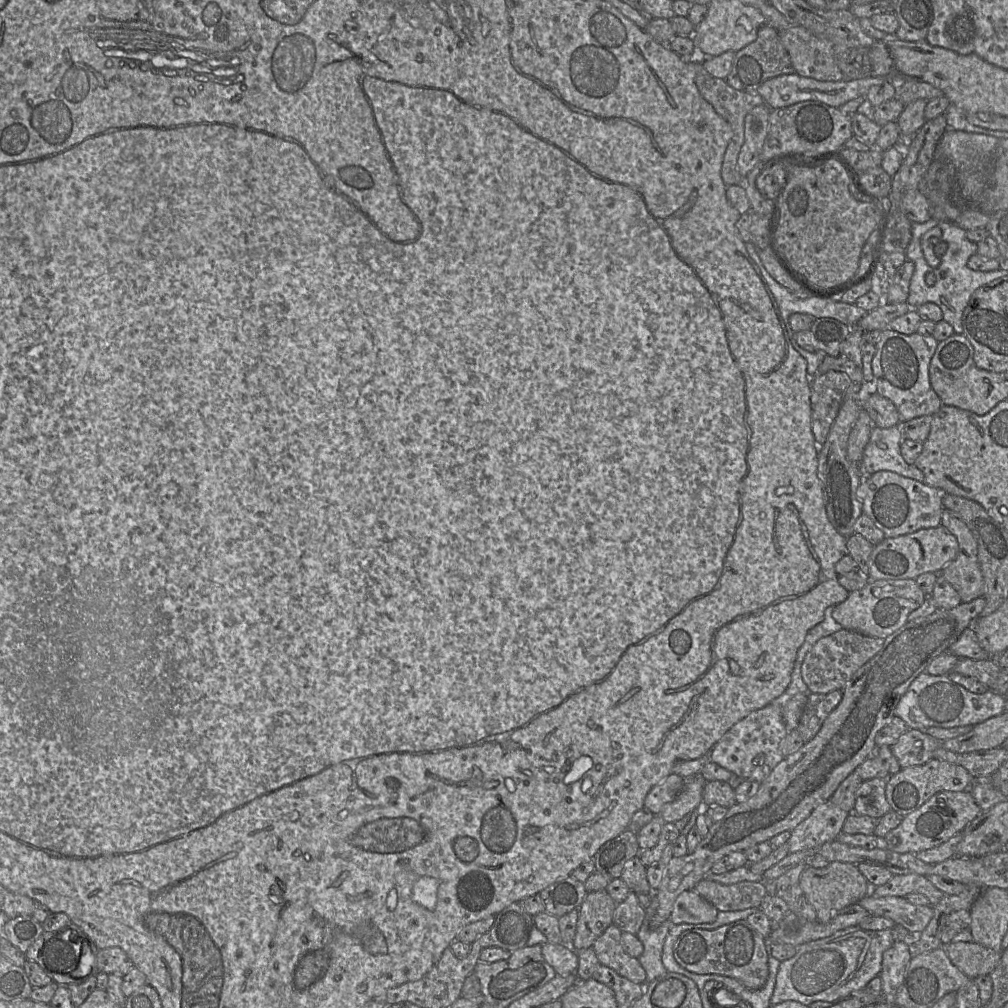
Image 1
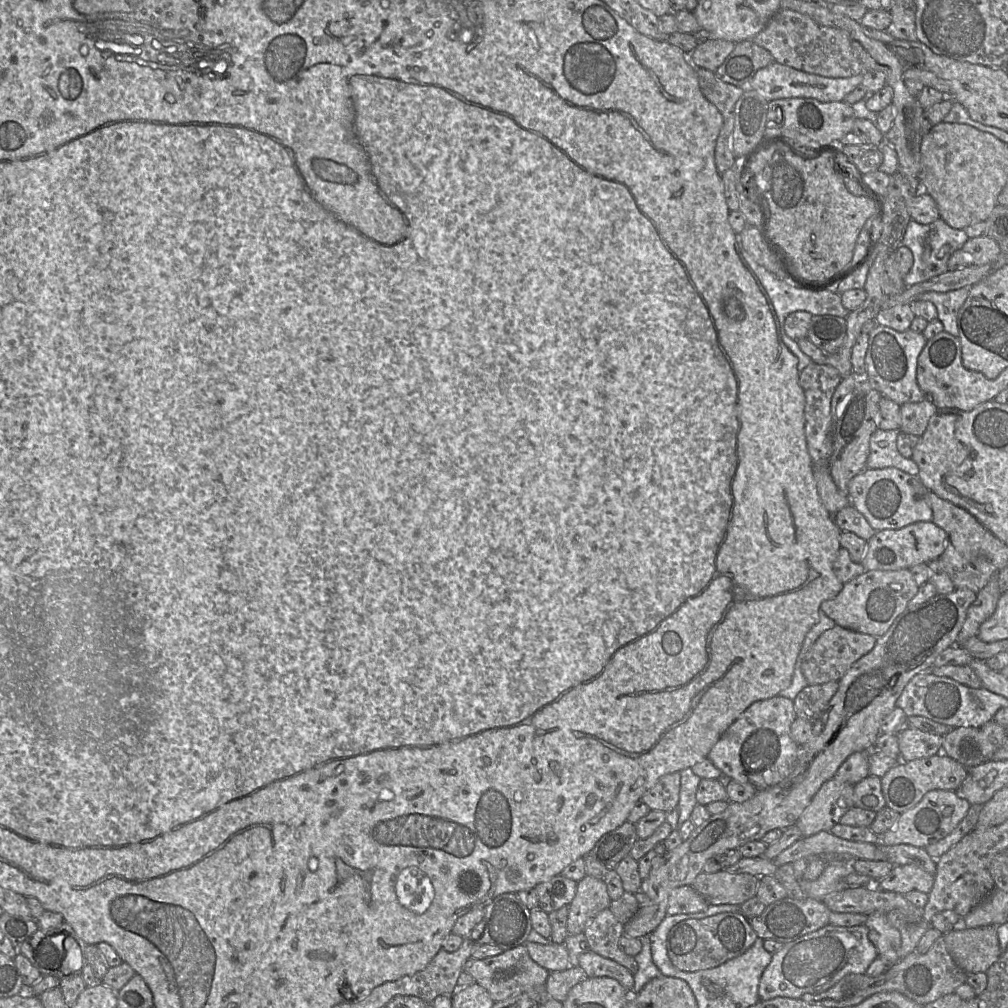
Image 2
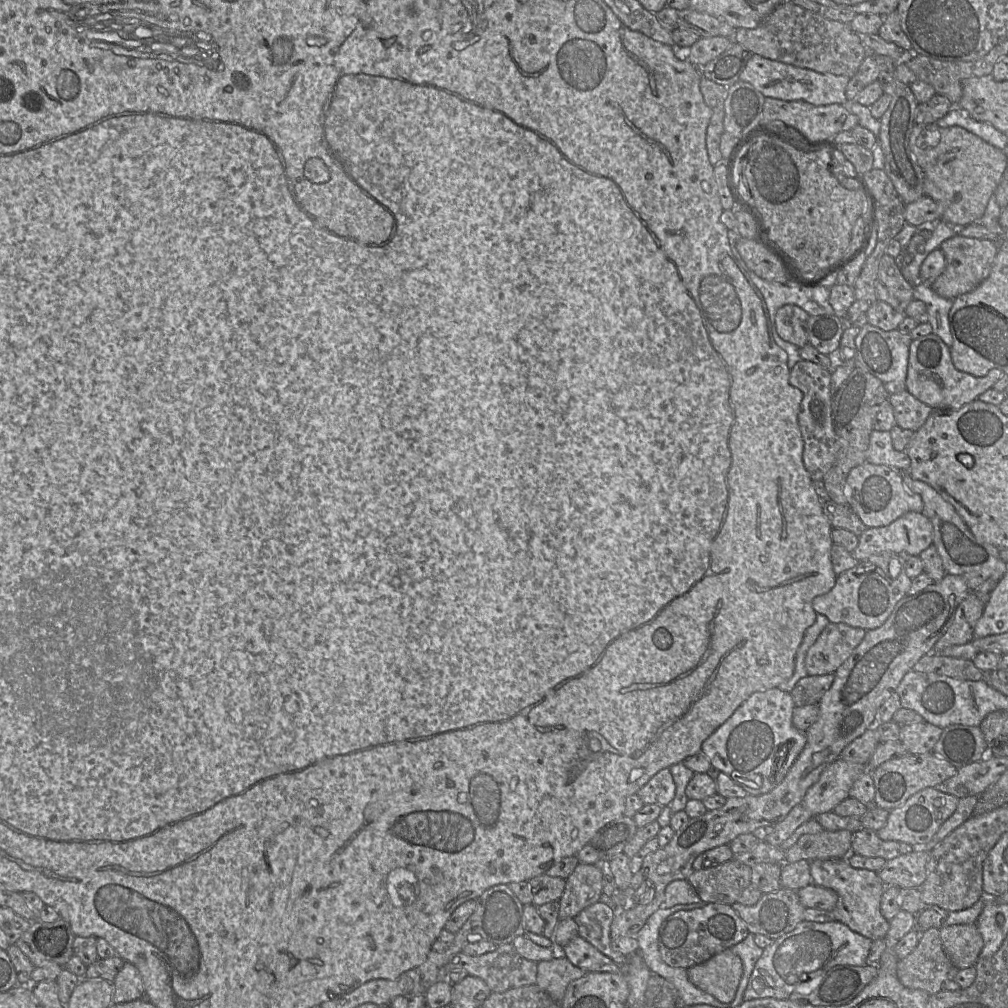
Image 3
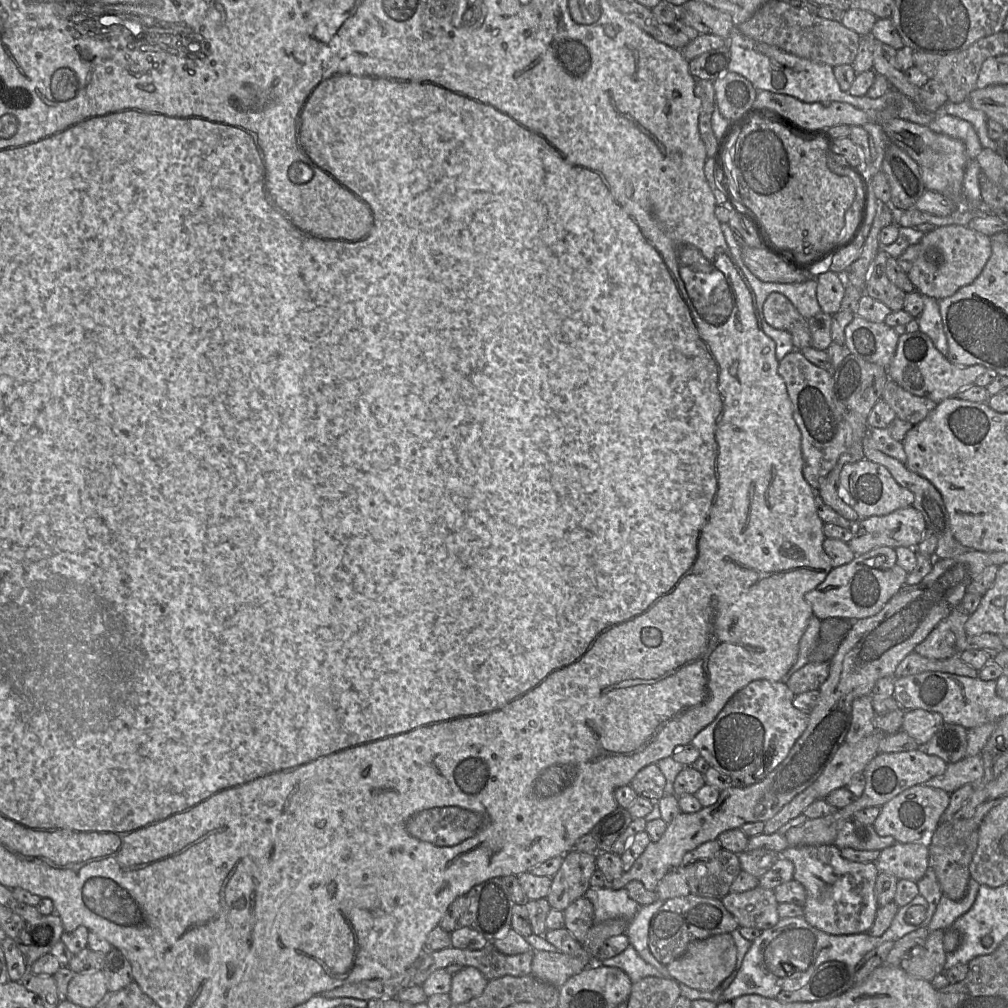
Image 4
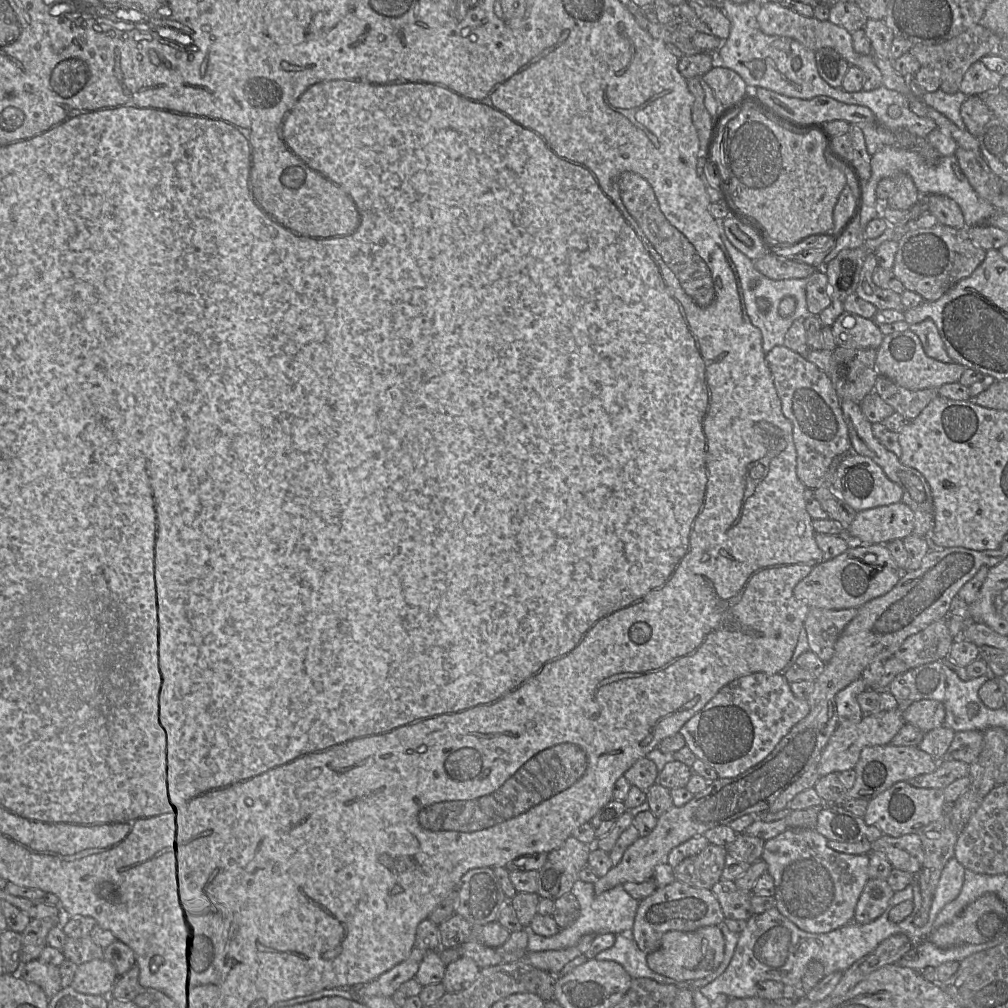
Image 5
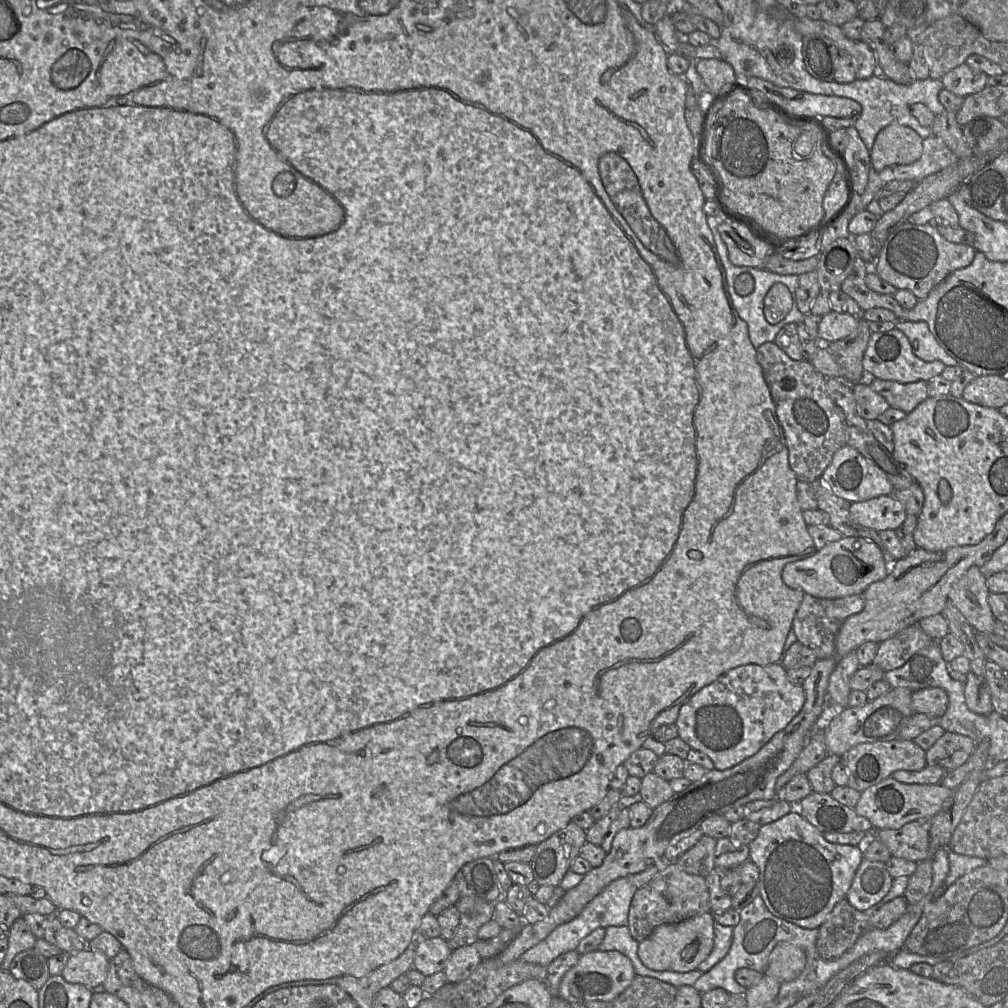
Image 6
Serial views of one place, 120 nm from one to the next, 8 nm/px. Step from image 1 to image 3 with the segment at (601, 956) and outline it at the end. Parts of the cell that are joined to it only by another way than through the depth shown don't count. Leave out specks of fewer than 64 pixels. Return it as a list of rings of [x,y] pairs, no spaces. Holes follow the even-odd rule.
[[[599,901],[583,909],[574,920],[580,937],[624,968],[629,957],[611,947],[611,924],[616,913],[617,910],[607,902]]]

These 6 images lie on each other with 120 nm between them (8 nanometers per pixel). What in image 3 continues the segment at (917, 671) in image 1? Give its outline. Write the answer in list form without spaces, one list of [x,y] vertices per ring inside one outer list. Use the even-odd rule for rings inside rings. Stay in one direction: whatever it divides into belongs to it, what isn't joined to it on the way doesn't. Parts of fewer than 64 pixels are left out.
[[[946,573],[946,575],[943,577],[943,579],[939,582],[934,582],[927,586],[925,589],[922,591],[909,595],[907,594],[904,598],[902,598],[894,607],[892,613],[890,616],[887,618],[887,620],[883,623],[878,628],[872,629],[872,630],[866,630],[865,637],[863,638],[862,642],[854,649],[852,654],[849,656],[849,658],[836,670],[834,673],[834,681],[832,686],[829,688],[829,690],[823,695],[822,699],[819,702],[819,714],[818,718],[815,721],[813,725],[810,726],[810,728],[806,731],[806,744],[789,769],[787,775],[783,779],[783,781],[776,786],[773,790],[766,794],[762,795],[746,795],[744,797],[732,797],[732,798],[727,798],[725,804],[715,810],[707,810],[703,815],[696,817],[696,818],[690,818],[688,823],[684,825],[682,828],[680,828],[678,831],[675,832],[672,840],[665,846],[659,847],[656,851],[648,854],[643,861],[642,867],[639,872],[635,873],[632,877],[631,884],[629,887],[629,893],[633,892],[634,890],[637,890],[640,885],[646,881],[650,882],[653,885],[654,889],[654,898],[653,900],[647,904],[647,905],[628,905],[624,909],[616,909],[617,913],[612,921],[611,924],[611,938],[616,939],[619,937],[636,937],[640,930],[645,926],[647,920],[649,917],[655,913],[658,909],[661,908],[662,903],[664,902],[665,899],[665,890],[666,887],[668,886],[669,883],[675,880],[688,880],[690,875],[694,872],[693,869],[693,862],[695,858],[700,855],[701,853],[713,849],[715,847],[721,846],[721,845],[729,845],[729,843],[735,839],[737,836],[745,833],[753,833],[754,830],[756,830],[759,827],[762,826],[774,826],[777,824],[779,821],[781,821],[790,811],[793,807],[795,807],[798,804],[801,804],[808,789],[818,781],[820,778],[822,772],[825,770],[825,768],[837,760],[838,758],[841,757],[842,751],[856,738],[860,737],[862,734],[864,734],[870,727],[876,726],[876,716],[883,705],[883,703],[897,690],[897,687],[899,686],[901,680],[907,674],[909,671],[913,670],[914,665],[918,662],[920,658],[923,656],[930,654],[933,652],[934,646],[936,642],[943,636],[943,634],[946,632],[947,628],[949,627],[954,613],[956,611],[956,608],[958,605],[970,594],[970,590],[966,584],[965,579],[962,576],[959,575],[952,575]]]

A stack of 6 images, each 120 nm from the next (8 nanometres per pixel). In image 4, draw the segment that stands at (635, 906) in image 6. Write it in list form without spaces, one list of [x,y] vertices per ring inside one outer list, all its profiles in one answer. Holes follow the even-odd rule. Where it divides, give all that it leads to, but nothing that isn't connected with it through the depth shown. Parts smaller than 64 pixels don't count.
[[[689,894],[661,901],[661,907],[653,916],[650,927],[649,947],[653,956],[663,965],[681,957],[688,945],[695,940],[732,933],[740,926],[733,915],[717,898]]]

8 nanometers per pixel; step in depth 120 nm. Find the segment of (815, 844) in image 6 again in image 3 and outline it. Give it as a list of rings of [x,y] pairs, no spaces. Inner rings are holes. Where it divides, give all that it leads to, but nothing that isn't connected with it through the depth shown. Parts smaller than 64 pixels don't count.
[[[846,859],[810,860],[812,884],[830,888],[838,894],[838,901],[832,910],[834,921],[841,922],[854,932],[872,941],[885,939],[889,921],[881,912],[880,903],[885,885],[878,873],[852,867]]]

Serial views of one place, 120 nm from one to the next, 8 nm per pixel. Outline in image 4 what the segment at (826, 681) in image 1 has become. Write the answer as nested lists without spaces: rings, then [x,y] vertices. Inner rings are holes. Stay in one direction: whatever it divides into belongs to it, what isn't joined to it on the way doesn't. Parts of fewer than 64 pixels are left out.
[[[828,618],[823,620],[822,627],[820,627],[819,640],[810,655],[809,661],[815,663],[829,663],[852,624],[853,620],[841,618]]]

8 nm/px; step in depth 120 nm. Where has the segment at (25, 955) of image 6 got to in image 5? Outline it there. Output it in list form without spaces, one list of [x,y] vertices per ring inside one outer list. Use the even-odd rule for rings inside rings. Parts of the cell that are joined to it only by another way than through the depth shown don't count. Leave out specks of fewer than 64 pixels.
[[[37,959],[20,963],[16,973],[12,975],[17,975],[24,981],[38,985],[49,1000],[62,989],[59,967],[46,964]]]

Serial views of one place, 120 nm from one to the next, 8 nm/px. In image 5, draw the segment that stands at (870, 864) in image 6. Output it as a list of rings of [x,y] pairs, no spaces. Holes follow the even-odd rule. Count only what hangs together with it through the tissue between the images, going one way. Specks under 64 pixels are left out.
[[[869,878],[857,902],[854,921],[868,924],[876,920],[887,910],[894,893],[887,880]]]

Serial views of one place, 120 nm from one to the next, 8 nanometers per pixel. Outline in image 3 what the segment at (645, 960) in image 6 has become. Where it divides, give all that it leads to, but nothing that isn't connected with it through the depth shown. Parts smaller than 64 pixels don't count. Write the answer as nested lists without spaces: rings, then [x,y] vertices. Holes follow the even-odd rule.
[[[731,948],[687,969],[689,980],[696,987],[723,1003],[735,999],[742,974],[742,961]]]

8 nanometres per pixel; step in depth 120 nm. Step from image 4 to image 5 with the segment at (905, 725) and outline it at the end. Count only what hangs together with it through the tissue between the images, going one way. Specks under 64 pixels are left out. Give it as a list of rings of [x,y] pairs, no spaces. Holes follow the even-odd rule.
[[[918,700],[910,704],[902,704],[901,708],[905,722],[924,733],[944,726],[945,707],[937,700]]]

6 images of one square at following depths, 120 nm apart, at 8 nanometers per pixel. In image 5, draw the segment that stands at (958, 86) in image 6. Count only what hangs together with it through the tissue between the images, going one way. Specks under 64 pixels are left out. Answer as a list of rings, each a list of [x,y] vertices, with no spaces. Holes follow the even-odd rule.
[[[981,61],[973,63],[966,71],[959,91],[967,96],[979,96],[1000,90],[1002,75],[988,69]]]

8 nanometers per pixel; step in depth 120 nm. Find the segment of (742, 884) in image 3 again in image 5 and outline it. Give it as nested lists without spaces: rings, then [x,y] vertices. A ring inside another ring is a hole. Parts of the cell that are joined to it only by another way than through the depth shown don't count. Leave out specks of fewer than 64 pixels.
[[[710,843],[700,853],[685,858],[681,863],[674,867],[675,878],[689,886],[711,890],[722,878],[726,856],[726,848]]]

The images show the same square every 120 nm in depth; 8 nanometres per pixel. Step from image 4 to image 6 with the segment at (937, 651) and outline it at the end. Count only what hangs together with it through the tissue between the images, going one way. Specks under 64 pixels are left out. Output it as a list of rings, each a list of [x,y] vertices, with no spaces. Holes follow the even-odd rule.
[[[914,624],[878,644],[872,665],[884,672],[903,666],[913,655],[931,646],[935,641],[920,625]]]

